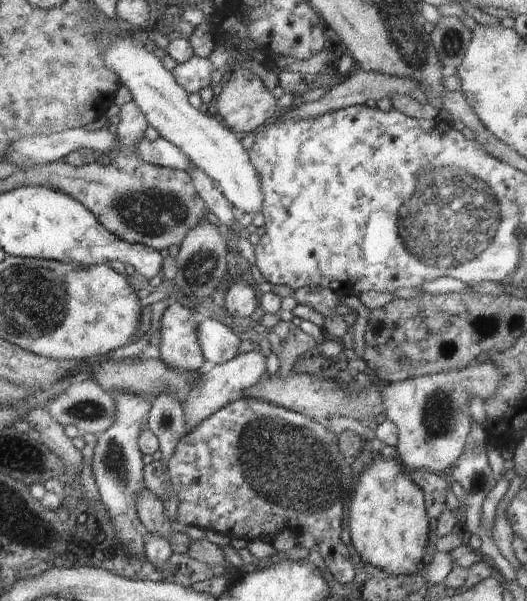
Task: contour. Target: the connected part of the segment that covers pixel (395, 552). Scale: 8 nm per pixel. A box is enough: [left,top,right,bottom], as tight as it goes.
[350,457,430,576]

